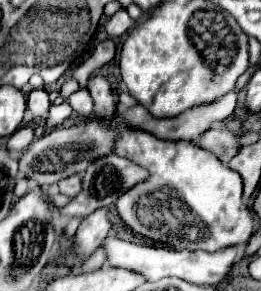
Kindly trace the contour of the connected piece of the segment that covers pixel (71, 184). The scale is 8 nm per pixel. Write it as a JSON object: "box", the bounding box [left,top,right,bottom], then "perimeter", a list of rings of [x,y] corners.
{"box":[58,174,80,196],"perimeter":[[[74,174],[74,176],[68,176],[68,178],[60,180],[60,182],[58,182],[58,190],[60,190],[60,194],[64,194],[64,196],[76,194],[76,190],[80,190],[80,174]]]}

